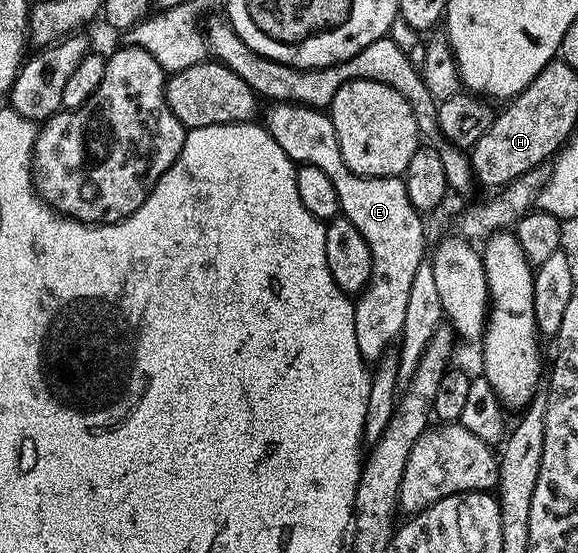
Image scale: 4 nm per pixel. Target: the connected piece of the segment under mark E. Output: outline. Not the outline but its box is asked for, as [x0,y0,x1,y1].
[263,100,427,363]

